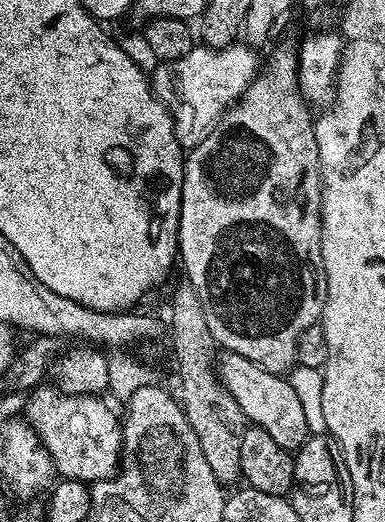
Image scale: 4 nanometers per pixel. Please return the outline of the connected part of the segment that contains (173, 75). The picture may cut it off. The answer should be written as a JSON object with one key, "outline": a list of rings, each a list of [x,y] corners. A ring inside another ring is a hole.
{"outline":[[[239,41],[218,48],[195,45],[187,55],[155,65],[155,71],[151,73],[151,86],[168,109],[176,139],[184,150],[192,150],[220,119],[221,113],[228,110],[249,88],[249,82],[259,70],[256,53],[252,46]]]}

